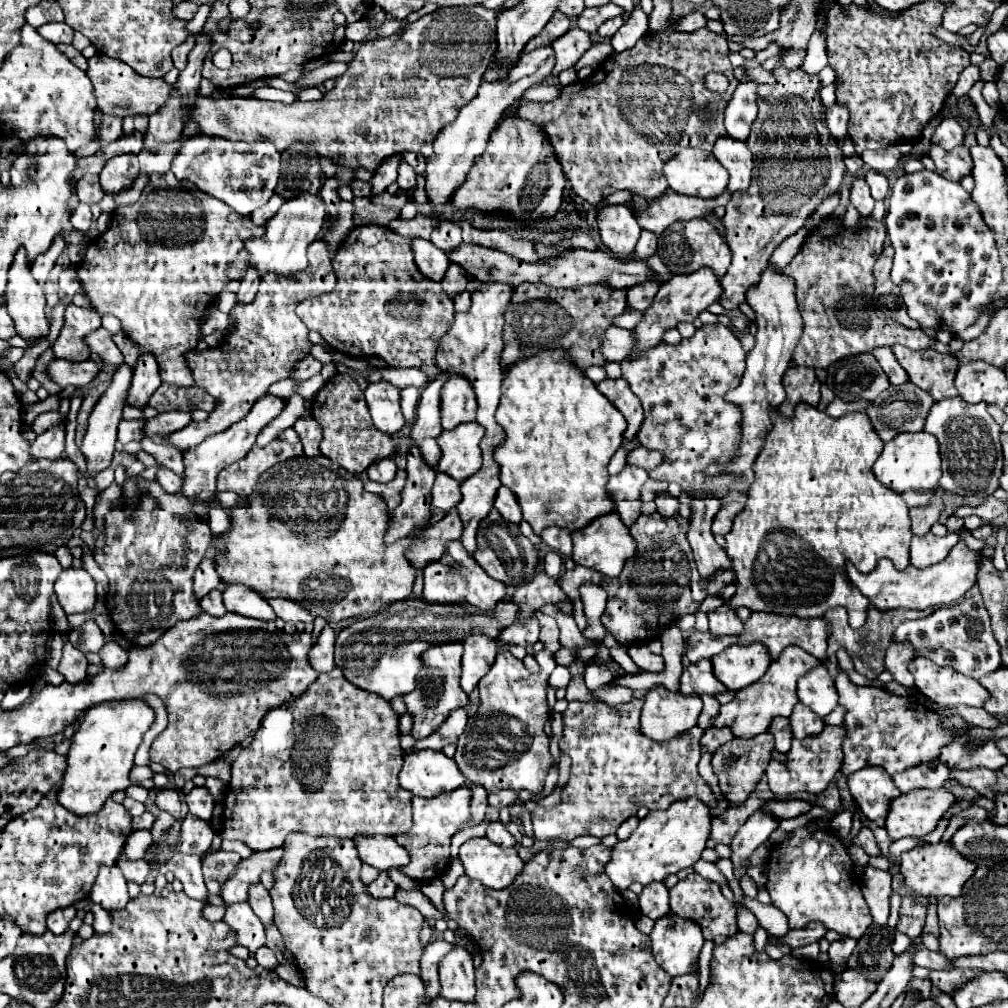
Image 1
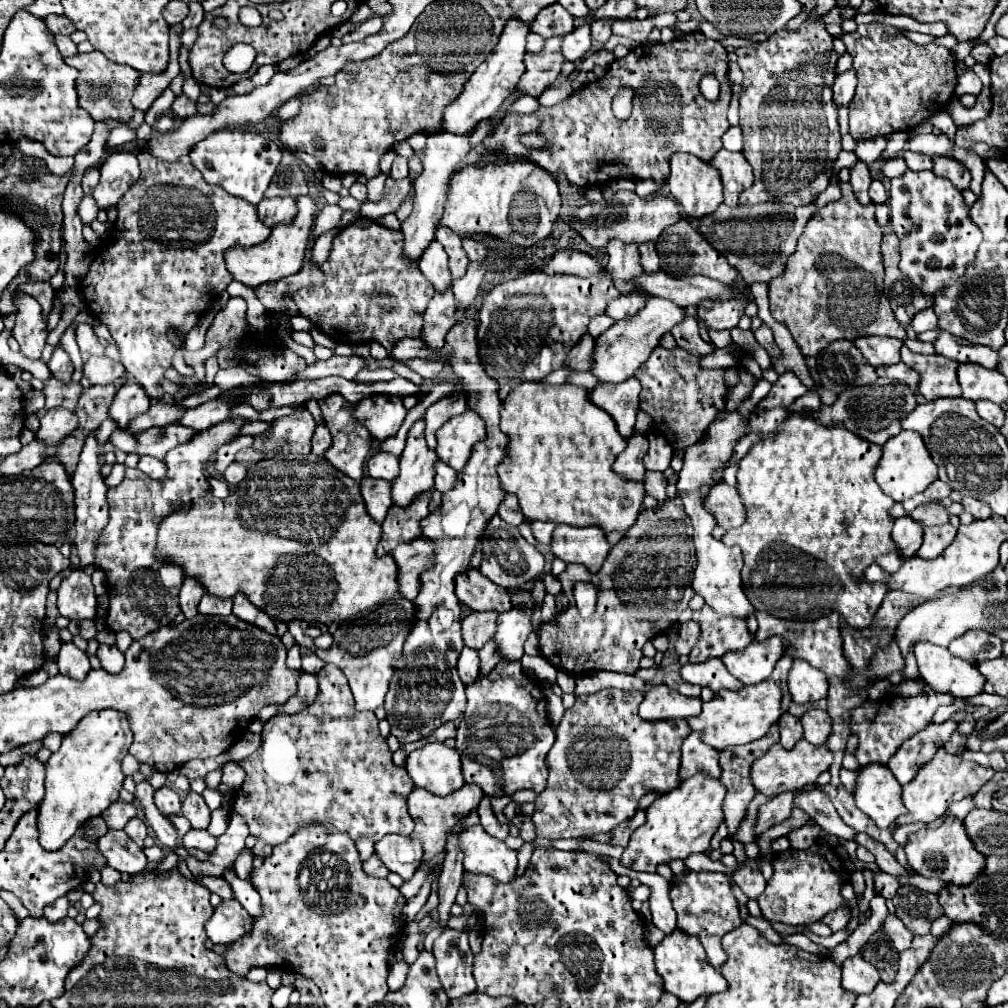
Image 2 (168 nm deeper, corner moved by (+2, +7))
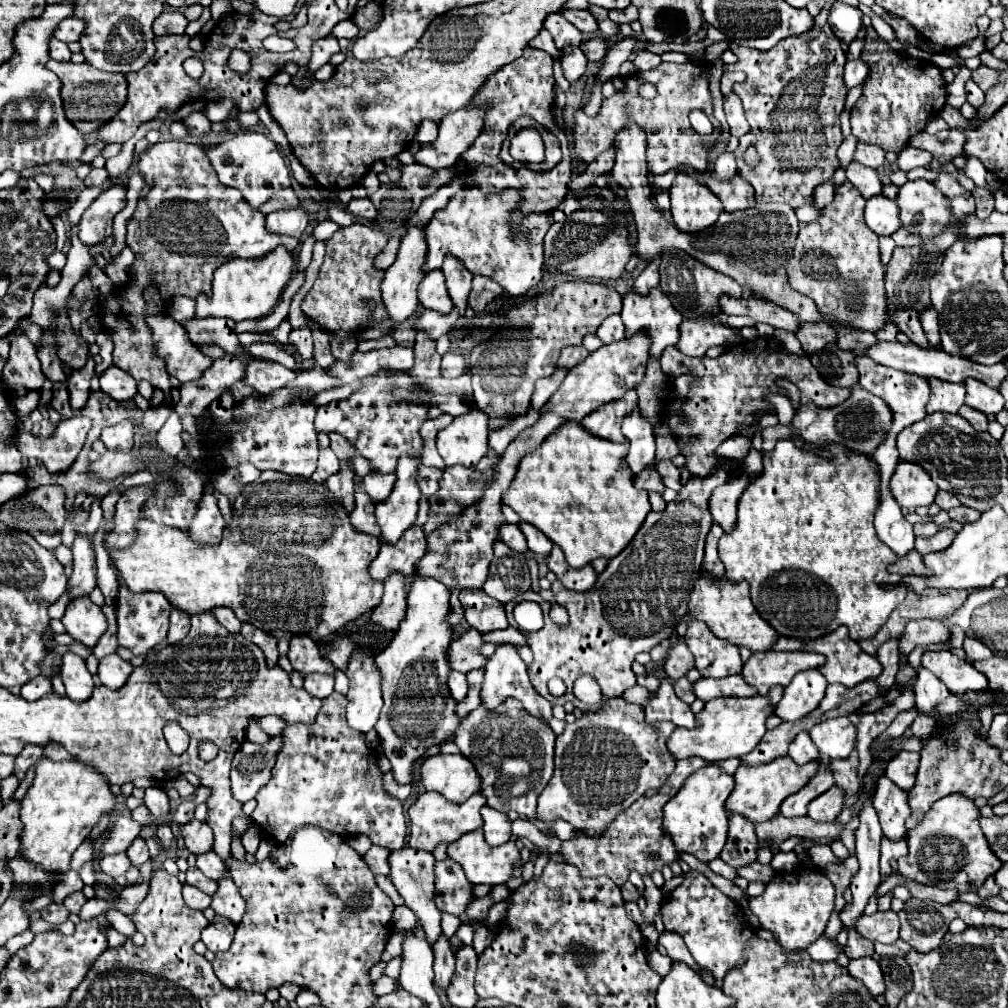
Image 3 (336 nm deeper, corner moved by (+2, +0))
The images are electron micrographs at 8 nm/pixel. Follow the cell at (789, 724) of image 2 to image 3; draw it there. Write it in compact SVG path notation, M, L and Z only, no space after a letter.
M807 732L797 734L797 738L791 742L789 746L789 756L797 762L797 764L807 764L813 760L819 760L817 756L817 746L813 744L811 736Z

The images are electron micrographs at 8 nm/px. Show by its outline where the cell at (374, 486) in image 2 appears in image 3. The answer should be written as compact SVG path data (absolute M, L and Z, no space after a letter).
M355 492L355 510L351 512L351 524L357 532L365 532L371 536L379 536L381 528L375 522L375 504L369 500L369 494Z

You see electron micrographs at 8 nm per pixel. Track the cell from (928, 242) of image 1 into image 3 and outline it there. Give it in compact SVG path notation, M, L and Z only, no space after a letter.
M915 180L899 188L897 206L901 210L903 228L919 232L923 236L923 248L933 256L943 256L929 238L941 234L945 224L953 218L949 200L931 182Z

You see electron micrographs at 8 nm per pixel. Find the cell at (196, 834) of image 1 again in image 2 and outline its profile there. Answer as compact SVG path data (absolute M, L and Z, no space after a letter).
M189 829L189 833L183 837L183 847L185 849L195 847L195 849L203 849L203 851L211 853L215 845L217 845L215 837L209 835L205 829Z

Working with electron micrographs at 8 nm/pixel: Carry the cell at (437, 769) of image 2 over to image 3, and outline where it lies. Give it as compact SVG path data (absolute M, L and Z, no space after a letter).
M435 754L421 766L421 784L459 804L479 792L481 776L477 776L473 762L461 754Z

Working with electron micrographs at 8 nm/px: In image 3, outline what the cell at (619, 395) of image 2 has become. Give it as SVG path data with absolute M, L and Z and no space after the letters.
M617 402L603 404L601 408L593 410L581 420L581 426L591 432L597 438L611 440L611 442L627 442L625 436L621 436L621 422L625 416L617 412Z

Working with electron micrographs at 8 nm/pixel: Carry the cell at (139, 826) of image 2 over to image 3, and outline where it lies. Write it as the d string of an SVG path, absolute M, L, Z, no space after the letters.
M137 838L131 846L129 846L129 850L127 850L127 854L129 854L129 860L131 860L131 864L135 866L135 868L139 868L141 864L145 864L151 856L149 856L149 850L147 850L147 846L145 846L145 840L143 838Z

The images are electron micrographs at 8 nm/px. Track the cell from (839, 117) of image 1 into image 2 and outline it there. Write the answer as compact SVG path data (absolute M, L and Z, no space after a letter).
M847 71L843 75L839 75L833 83L833 103L835 107L849 107L851 99L853 99L853 93L855 93L855 71Z

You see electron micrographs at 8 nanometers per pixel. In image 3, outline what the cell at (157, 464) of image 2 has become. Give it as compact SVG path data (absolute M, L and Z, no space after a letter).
M135 472L131 476L125 476L121 480L121 486L123 488L131 488L131 486L143 486L143 484L149 484L151 482L151 474L147 472Z

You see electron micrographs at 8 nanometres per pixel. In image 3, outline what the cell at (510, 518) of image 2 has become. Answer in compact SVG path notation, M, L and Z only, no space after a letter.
M505 524L501 526L501 540L513 550L513 552L527 552L527 544L525 544L525 536L523 532L515 526L515 524Z

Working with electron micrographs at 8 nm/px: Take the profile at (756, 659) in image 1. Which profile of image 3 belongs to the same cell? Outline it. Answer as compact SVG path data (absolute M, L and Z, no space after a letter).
M755 652L745 662L741 676L755 686L759 694L767 696L773 686L787 686L801 670L817 670L825 664L825 656L811 652Z

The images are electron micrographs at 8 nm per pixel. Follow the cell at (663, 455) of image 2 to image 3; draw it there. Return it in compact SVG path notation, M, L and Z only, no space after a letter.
M663 460L663 462L659 462L659 464L657 464L657 470L659 470L659 474L661 474L661 478L663 478L663 484L665 484L667 488L673 488L675 492L681 490L679 468L675 468L671 460Z

